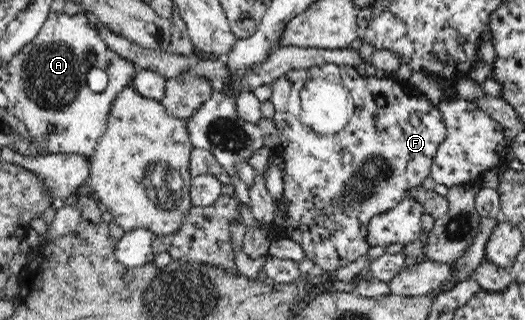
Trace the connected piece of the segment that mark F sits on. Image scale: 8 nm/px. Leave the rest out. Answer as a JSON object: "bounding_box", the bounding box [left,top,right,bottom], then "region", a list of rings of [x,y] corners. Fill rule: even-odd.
{"bounding_box":[263,63,446,271],"region":[[[331,63],[313,66],[312,68],[295,69],[283,74],[281,78],[274,82],[270,101],[275,108],[276,130],[281,140],[279,147],[274,148],[274,152],[287,160],[286,171],[282,174],[284,195],[286,196],[286,202],[288,202],[288,212],[284,214],[284,212],[279,212],[276,209],[276,218],[278,220],[271,228],[263,226],[263,229],[267,230],[269,240],[279,238],[282,235],[290,236],[293,240],[296,240],[306,251],[307,258],[313,260],[324,271],[337,270],[339,267],[357,260],[359,256],[363,256],[367,252],[369,246],[365,244],[364,236],[371,218],[395,208],[406,198],[409,190],[414,186],[421,185],[423,180],[431,174],[431,166],[436,150],[446,135],[443,115],[439,111],[438,103],[433,103],[421,91],[416,90],[405,82],[399,81],[397,78],[391,78],[383,74],[361,78],[357,74],[355,67]]]}

